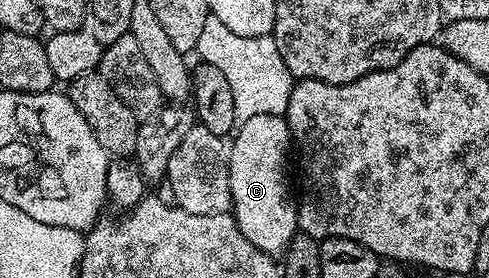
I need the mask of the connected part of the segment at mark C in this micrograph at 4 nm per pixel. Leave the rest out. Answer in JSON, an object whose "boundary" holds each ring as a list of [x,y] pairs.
{"boundary":[[[266,114],[239,122],[230,142],[227,155],[230,213],[241,236],[245,236],[253,248],[272,256],[282,255],[301,226],[291,190],[287,187],[287,153],[290,150],[292,153],[293,139],[286,117]]]}

